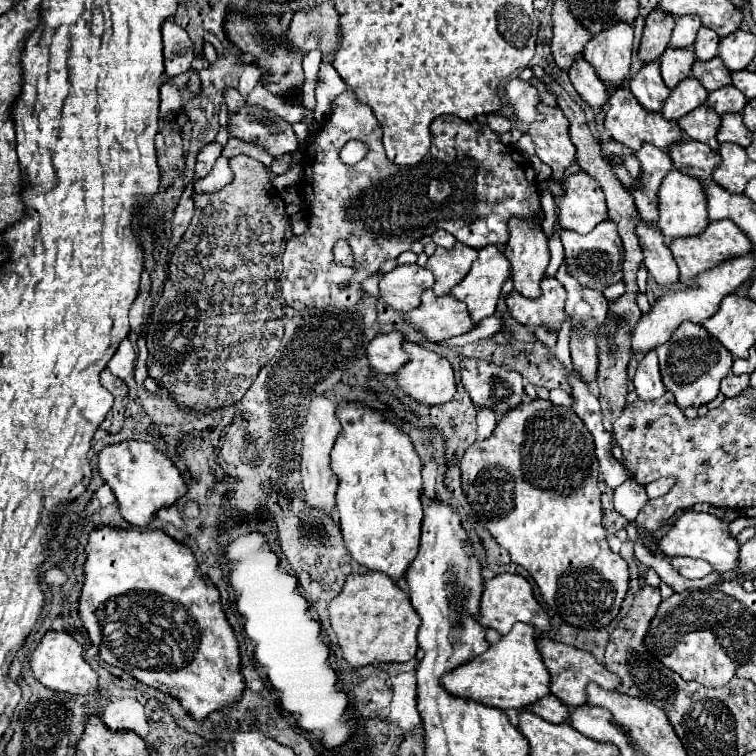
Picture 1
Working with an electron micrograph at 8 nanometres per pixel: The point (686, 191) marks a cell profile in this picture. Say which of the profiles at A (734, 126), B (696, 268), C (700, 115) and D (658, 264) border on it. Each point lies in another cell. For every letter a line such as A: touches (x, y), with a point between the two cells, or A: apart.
A: apart
B: touches (690, 236)
C: apart
D: touches (662, 233)

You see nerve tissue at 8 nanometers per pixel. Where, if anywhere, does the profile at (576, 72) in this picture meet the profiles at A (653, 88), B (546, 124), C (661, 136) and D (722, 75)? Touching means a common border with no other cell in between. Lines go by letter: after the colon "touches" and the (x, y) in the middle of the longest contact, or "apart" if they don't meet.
A: apart
B: apart
C: touches (608, 97)
D: apart

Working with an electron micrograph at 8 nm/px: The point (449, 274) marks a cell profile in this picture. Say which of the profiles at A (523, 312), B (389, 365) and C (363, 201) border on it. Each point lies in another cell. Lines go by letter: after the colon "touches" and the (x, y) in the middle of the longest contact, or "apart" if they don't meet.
A: apart
B: apart
C: touches (468, 245)

